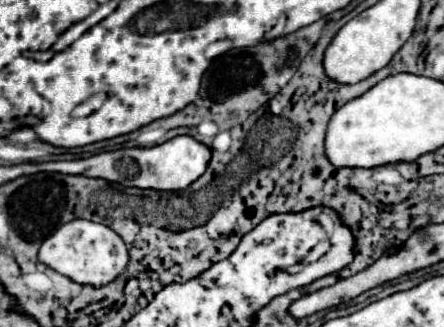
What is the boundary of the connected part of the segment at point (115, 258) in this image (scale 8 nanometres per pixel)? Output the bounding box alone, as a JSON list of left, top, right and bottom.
[39,220,127,284]

